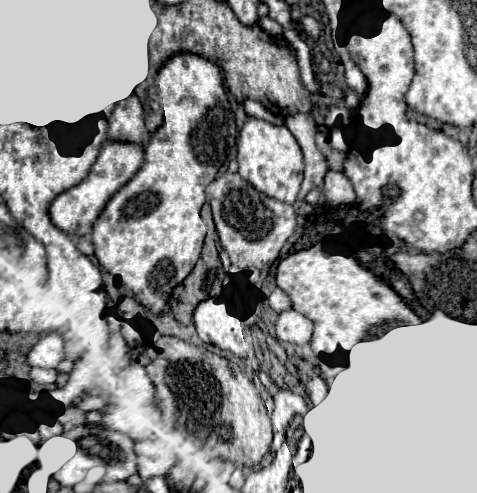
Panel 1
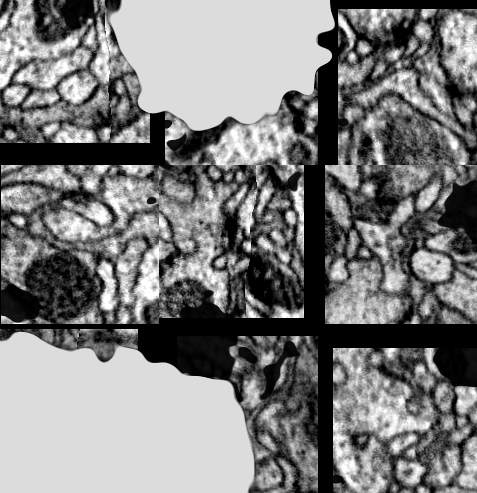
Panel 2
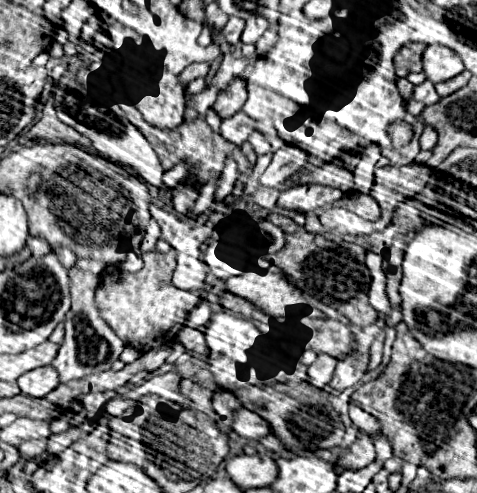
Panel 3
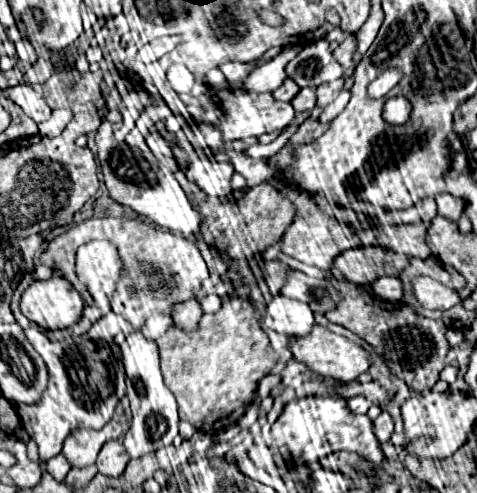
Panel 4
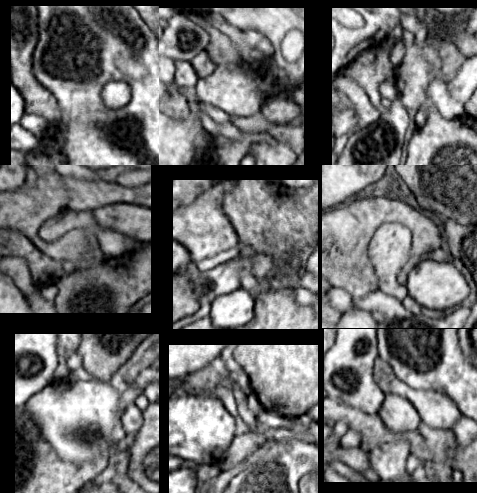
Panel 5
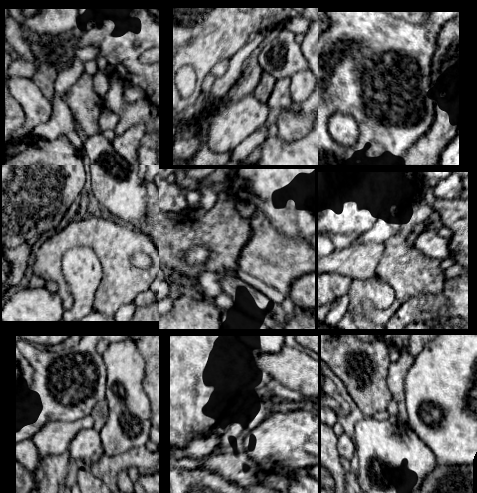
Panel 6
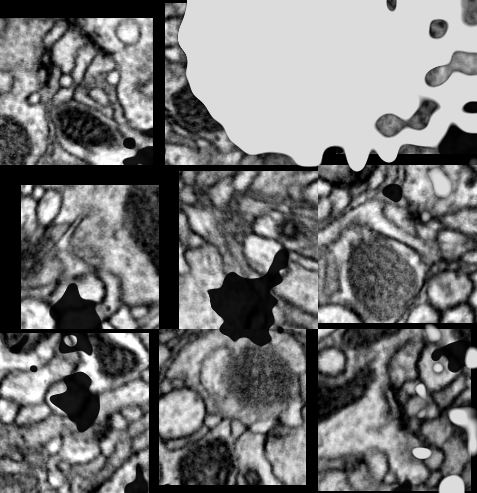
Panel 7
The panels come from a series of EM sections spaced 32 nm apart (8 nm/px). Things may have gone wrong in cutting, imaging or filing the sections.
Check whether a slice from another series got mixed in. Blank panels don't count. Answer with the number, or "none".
1

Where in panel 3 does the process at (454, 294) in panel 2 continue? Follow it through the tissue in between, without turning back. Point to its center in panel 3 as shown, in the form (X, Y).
(268, 291)

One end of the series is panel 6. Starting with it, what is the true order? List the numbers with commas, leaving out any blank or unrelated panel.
6, 5, 4, 7, 2, 3

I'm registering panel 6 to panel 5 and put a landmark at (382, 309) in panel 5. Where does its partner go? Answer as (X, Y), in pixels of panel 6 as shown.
(99, 342)

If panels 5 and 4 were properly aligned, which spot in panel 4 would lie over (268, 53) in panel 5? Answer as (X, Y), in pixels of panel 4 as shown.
(209, 84)

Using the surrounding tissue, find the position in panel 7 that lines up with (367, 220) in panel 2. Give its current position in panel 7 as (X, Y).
(193, 205)

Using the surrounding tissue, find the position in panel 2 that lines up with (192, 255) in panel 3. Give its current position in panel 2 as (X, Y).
(398, 262)

